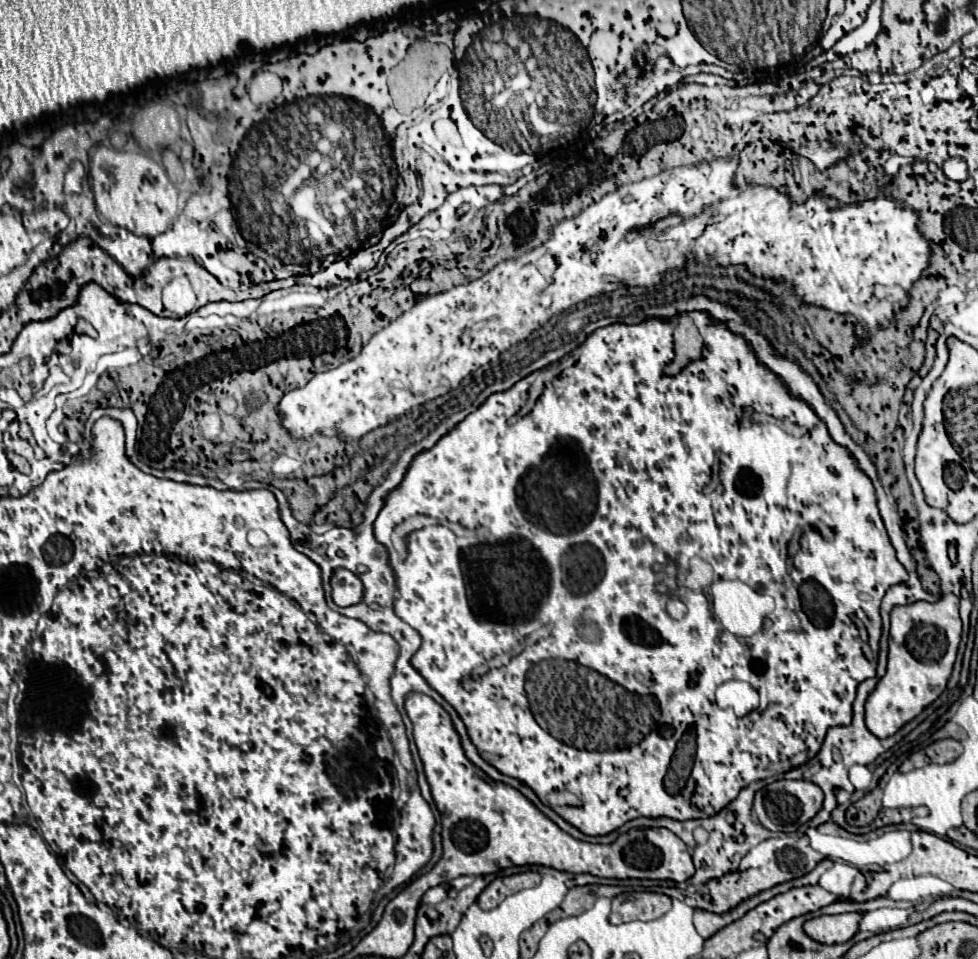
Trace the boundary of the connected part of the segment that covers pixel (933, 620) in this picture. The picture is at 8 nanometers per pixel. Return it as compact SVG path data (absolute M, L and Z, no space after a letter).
M946 593L936 603L916 601L910 605L896 605L890 611L890 623L888 667L878 687L874 687L866 699L866 727L876 737L894 735L944 691L962 633L958 597Z

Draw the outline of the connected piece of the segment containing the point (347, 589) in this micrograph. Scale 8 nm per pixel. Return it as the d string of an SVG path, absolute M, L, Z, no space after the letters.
M336 569L330 579L330 585L332 585L332 601L336 605L348 607L362 601L364 587L362 587L362 581L354 573L346 569Z

